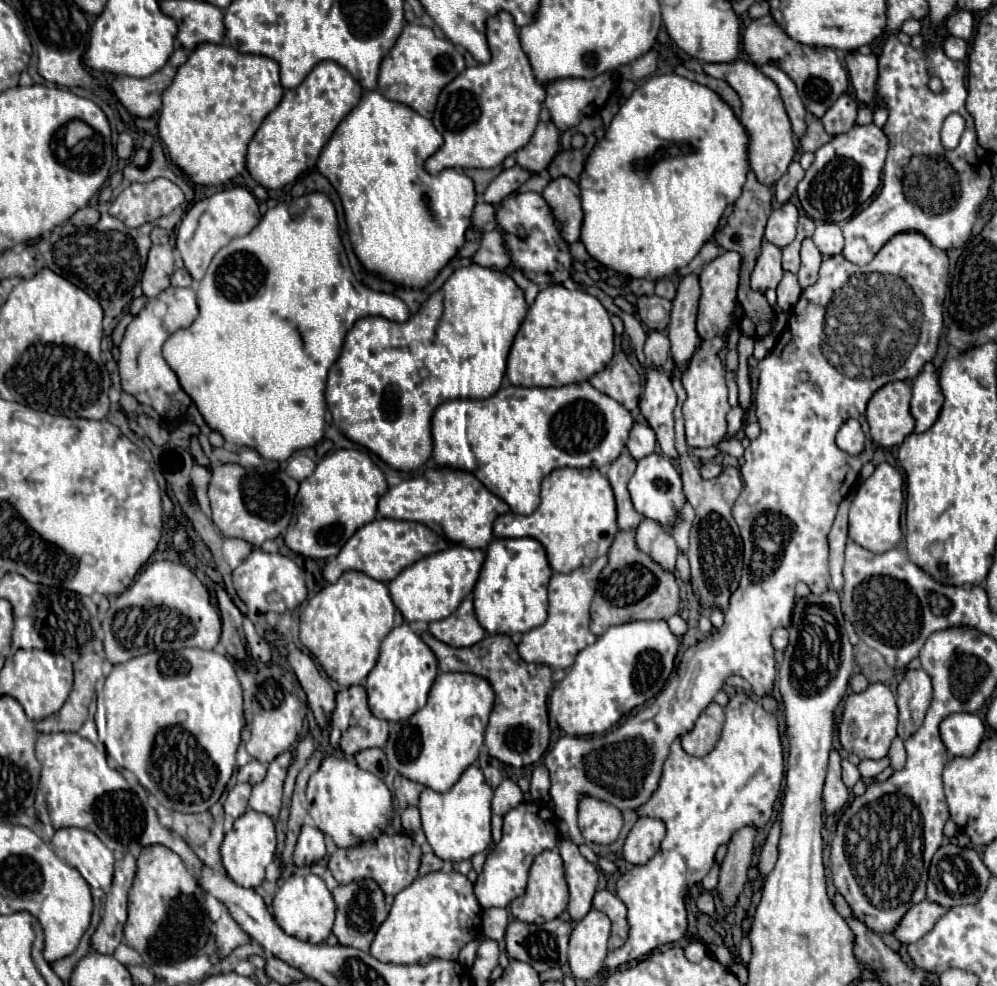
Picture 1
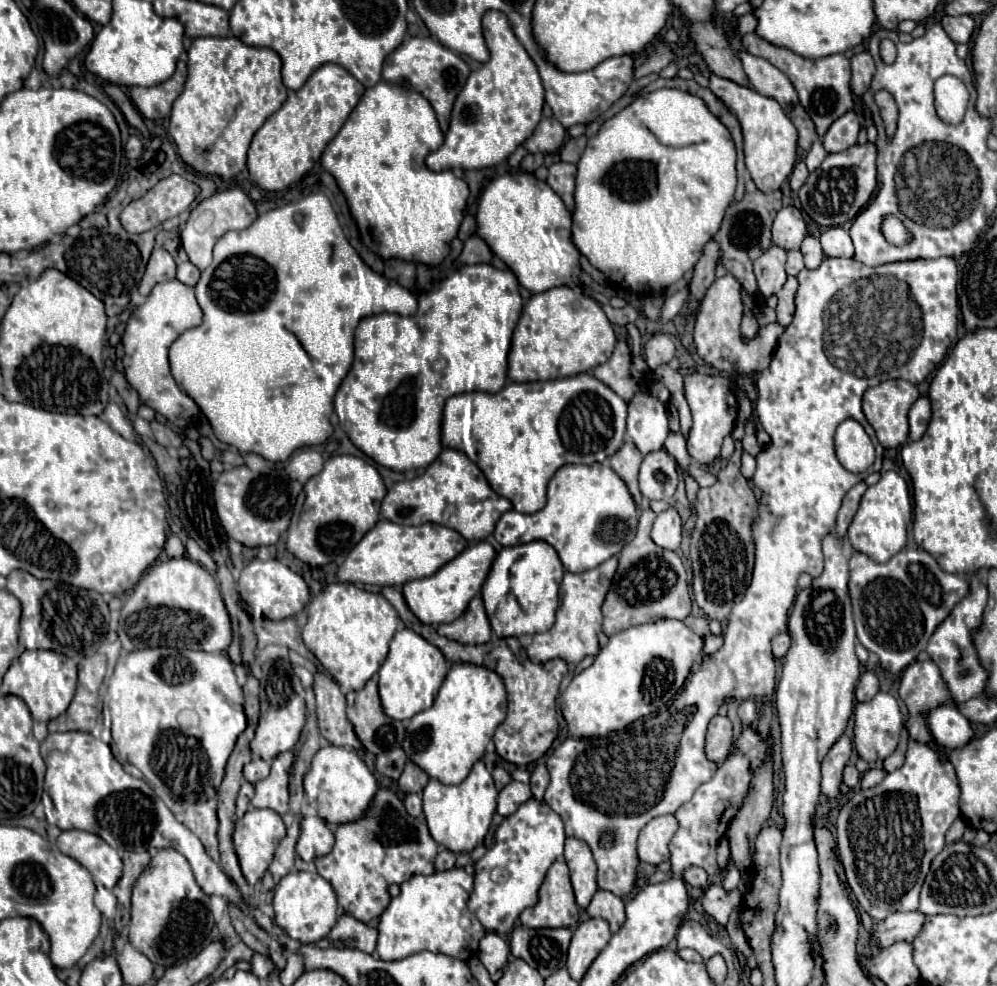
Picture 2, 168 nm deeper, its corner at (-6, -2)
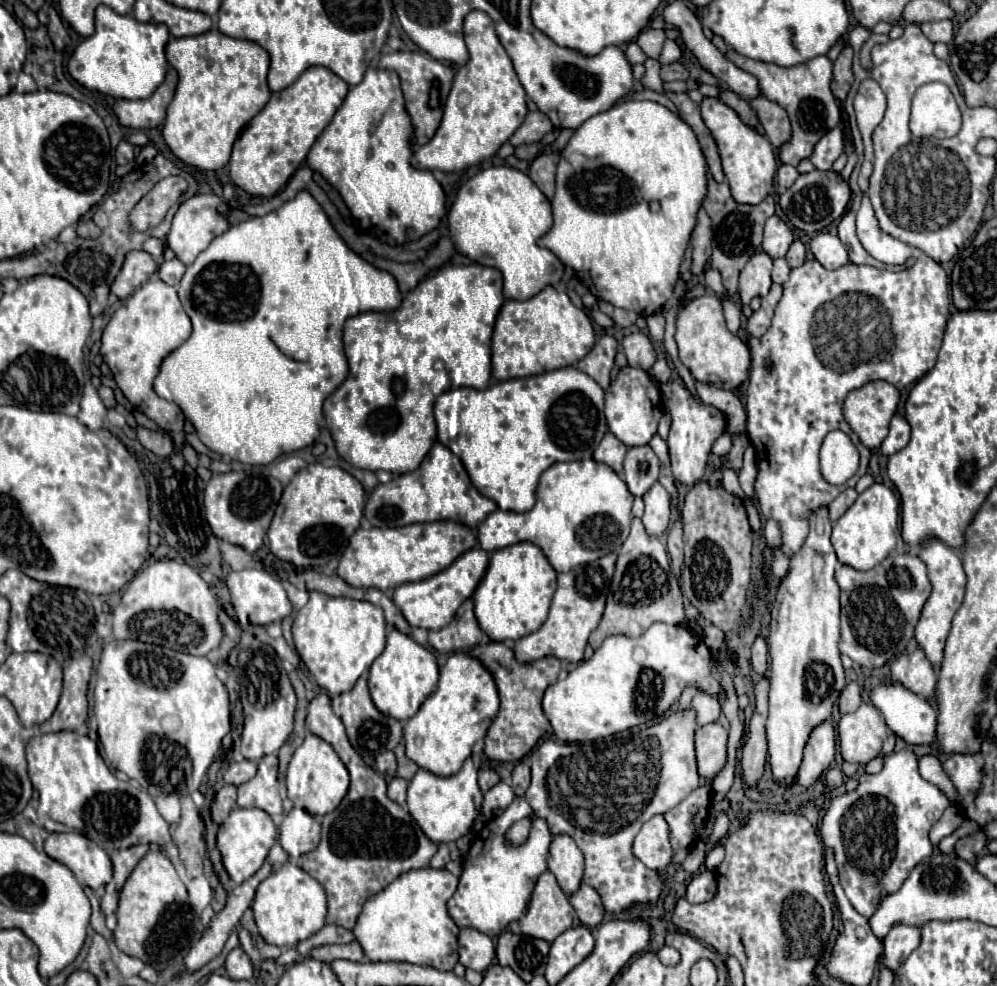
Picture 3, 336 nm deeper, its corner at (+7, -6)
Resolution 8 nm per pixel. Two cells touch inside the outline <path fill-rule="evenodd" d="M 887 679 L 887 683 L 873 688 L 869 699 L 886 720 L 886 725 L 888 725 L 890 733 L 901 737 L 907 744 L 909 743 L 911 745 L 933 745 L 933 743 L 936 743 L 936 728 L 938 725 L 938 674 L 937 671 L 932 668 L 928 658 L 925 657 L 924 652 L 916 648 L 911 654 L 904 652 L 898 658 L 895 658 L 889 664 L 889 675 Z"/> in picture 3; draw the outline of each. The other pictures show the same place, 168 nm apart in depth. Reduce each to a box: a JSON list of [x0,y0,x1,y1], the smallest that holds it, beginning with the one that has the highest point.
[[888,648,938,708],[869,681,938,745]]

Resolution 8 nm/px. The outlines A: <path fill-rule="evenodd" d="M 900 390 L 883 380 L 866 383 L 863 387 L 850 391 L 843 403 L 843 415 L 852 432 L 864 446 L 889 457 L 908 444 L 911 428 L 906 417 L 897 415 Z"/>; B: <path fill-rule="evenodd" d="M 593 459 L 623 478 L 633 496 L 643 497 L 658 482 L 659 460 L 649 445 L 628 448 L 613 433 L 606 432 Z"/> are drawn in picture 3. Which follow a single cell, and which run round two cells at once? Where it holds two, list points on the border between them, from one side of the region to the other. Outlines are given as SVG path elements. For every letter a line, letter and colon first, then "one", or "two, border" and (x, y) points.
A: two, border (895, 414), (890, 419), (888, 432), (878, 447), (878, 451)
B: two, border (628, 448), (622, 462), (623, 477)

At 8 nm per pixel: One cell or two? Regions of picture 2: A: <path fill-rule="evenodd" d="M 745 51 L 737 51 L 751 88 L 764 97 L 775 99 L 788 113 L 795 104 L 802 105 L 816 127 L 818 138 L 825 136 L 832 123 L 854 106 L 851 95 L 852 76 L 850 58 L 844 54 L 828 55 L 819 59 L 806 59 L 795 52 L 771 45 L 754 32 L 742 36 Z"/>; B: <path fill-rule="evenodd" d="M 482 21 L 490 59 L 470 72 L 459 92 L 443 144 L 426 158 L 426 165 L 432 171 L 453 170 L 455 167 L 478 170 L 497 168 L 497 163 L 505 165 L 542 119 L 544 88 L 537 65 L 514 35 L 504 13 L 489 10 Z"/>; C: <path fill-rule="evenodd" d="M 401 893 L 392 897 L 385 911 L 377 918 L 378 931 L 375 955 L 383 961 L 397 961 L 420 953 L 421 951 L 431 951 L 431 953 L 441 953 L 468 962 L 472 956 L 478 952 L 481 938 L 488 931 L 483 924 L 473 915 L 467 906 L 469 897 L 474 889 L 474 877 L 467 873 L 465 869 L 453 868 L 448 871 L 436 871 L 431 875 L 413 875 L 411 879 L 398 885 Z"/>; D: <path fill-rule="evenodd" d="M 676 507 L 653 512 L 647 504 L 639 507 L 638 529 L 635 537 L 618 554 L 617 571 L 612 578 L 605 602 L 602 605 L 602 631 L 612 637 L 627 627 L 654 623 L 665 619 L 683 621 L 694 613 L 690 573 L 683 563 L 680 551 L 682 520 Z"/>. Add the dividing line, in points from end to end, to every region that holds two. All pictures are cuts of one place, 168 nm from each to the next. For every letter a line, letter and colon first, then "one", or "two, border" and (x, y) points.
A: two, border (745, 50), (766, 58), (773, 64), (792, 85), (798, 97), (798, 103)
B: one
C: one
D: two, border (657, 513), (651, 525), (650, 537), (660, 546), (678, 552)

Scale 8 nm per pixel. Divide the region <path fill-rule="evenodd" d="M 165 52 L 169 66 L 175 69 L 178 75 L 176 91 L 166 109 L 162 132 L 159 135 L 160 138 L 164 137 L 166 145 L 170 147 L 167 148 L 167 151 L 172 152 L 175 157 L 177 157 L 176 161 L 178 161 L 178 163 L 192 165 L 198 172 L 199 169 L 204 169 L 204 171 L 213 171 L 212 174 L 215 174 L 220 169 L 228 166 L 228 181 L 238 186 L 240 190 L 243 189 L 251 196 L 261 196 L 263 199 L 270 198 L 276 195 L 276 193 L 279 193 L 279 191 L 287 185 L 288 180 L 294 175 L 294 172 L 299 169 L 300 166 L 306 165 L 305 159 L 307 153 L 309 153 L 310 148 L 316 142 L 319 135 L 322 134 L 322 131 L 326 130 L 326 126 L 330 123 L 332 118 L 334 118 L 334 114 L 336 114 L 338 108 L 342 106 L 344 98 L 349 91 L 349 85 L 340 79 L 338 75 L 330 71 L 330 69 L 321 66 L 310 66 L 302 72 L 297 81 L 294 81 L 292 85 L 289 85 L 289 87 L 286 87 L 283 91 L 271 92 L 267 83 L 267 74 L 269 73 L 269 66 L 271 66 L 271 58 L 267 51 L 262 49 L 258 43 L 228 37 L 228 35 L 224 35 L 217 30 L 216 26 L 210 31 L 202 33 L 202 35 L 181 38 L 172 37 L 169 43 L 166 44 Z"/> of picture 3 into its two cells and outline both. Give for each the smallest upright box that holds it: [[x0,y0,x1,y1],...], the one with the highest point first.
[[159,26,271,174],[228,66,349,199]]

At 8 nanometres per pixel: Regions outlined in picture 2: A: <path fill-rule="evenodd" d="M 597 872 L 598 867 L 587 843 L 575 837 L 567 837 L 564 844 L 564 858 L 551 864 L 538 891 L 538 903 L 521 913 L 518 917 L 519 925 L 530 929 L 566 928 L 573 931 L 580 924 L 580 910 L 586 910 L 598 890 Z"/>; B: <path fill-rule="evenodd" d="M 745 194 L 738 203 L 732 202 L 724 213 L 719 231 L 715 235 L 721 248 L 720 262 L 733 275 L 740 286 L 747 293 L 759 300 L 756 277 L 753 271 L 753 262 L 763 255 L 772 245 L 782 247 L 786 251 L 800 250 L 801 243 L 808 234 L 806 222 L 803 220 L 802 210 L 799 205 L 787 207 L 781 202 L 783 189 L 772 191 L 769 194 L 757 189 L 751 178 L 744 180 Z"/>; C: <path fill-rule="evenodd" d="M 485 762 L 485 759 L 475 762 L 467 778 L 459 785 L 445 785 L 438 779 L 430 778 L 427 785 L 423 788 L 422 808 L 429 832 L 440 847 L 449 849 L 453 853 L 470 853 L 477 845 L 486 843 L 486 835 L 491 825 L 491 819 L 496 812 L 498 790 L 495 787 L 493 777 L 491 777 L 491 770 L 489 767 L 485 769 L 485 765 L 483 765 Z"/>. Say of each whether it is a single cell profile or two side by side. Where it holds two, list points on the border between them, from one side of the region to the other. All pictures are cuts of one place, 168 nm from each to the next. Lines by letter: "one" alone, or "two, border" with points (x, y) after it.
A: two, border (563, 859), (568, 867), (574, 899), (581, 908)
B: two, border (783, 203), (771, 223), (772, 244)
C: one

